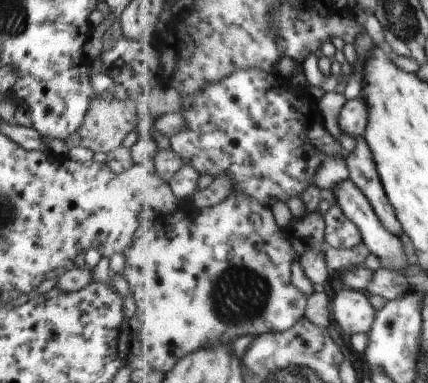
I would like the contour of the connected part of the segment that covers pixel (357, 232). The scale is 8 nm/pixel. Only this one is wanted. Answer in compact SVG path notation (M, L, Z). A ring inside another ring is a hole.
M336 204L328 210L327 242L336 249L356 249L365 242L365 234L357 222L354 222L346 211Z

